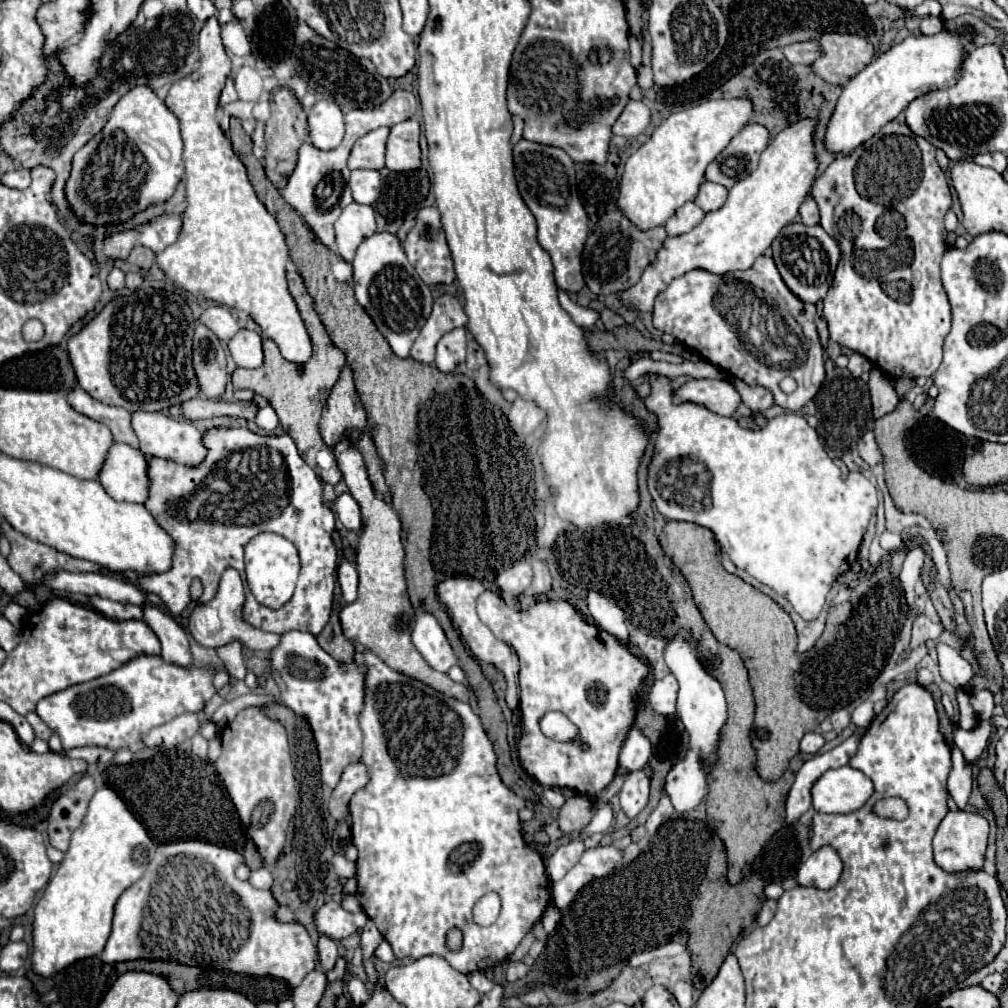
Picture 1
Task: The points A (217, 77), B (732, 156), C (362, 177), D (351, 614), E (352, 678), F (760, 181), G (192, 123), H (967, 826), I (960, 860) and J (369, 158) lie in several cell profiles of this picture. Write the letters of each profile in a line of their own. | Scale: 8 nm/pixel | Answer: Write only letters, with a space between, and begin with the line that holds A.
A G
B
C
D
E
F
H I
J

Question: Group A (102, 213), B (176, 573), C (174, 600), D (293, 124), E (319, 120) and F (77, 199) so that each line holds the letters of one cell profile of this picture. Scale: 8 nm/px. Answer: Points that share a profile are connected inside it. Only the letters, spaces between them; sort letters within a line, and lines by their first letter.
A F
B C
D
E

